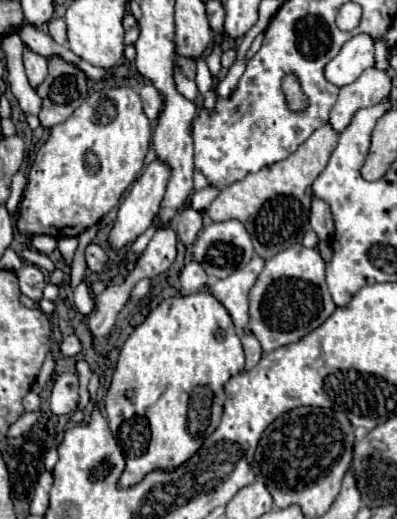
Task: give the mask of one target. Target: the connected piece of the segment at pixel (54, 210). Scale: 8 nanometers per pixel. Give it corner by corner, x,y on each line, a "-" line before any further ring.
114,87
92,93
70,119
58,123
50,129
50,137
38,149
36,159
28,173
28,185
24,189
18,207
18,231
26,237
38,233
50,237
76,237
84,229
98,223
112,207
118,205
122,193
134,183
140,169
144,167
144,157
150,147
152,123
142,111
140,95
132,87

